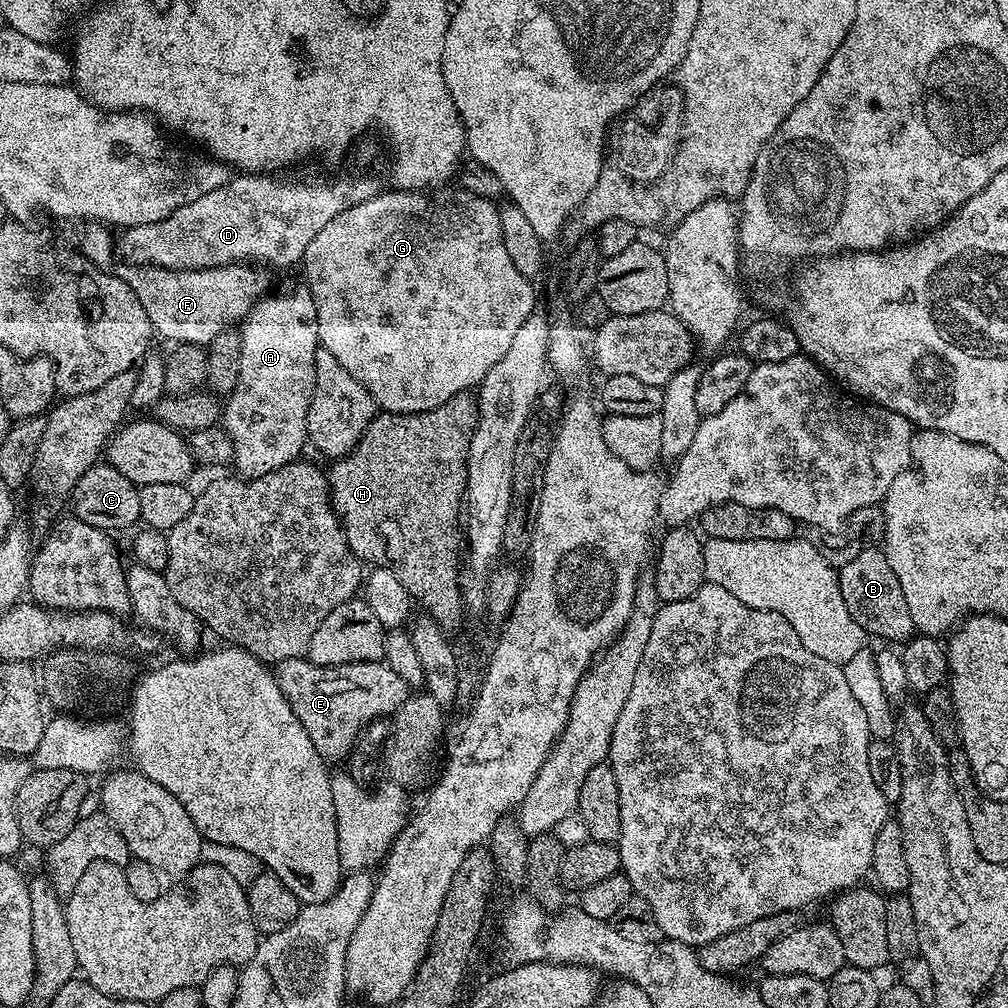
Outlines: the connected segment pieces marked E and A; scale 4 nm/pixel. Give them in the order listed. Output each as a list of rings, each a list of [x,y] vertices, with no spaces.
[[[290,658],[275,664],[274,675],[286,702],[290,702],[290,710],[298,714],[298,722],[306,726],[306,734],[310,734],[310,742],[314,742],[314,750],[318,750],[318,754],[326,762],[347,761],[364,728],[375,720],[391,717],[410,695],[408,683],[398,674],[394,674],[394,670],[388,663],[379,660],[339,664],[327,668],[313,664],[307,658]]]
[[[307,287],[273,291],[252,307],[239,329],[242,338],[242,366],[238,366],[236,389],[222,408],[222,427],[234,442],[234,468],[244,478],[265,476],[292,461],[301,459],[308,440],[308,411],[316,381],[318,310]]]

